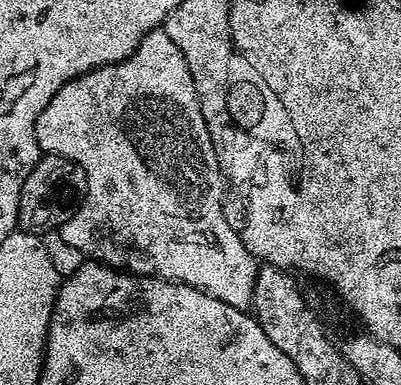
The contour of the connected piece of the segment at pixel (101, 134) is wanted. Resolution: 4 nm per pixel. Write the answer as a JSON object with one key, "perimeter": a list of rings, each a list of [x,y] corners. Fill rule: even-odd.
{"perimeter":[[[163,28],[159,30],[151,30],[151,32],[140,41],[140,46],[136,49],[136,52],[130,55],[126,60],[115,62],[112,66],[103,66],[97,70],[90,71],[88,74],[72,78],[65,86],[58,88],[58,92],[50,100],[50,104],[46,104],[46,108],[42,108],[42,116],[38,116],[38,120],[36,121],[36,139],[38,140],[41,151],[43,151],[44,154],[57,154],[60,157],[65,157],[66,160],[72,161],[76,165],[81,165],[86,174],[86,184],[88,186],[82,191],[84,203],[82,203],[78,208],[75,207],[74,212],[70,214],[69,218],[58,227],[58,233],[62,236],[62,240],[66,240],[66,244],[78,248],[78,252],[82,252],[85,259],[103,262],[105,266],[111,266],[112,269],[121,272],[127,272],[145,278],[164,278],[168,282],[181,282],[187,286],[193,286],[199,290],[204,290],[210,296],[214,296],[214,300],[222,300],[222,304],[230,304],[230,308],[238,308],[239,310],[247,311],[249,307],[251,307],[258,262],[257,259],[253,258],[251,252],[248,251],[244,241],[241,240],[240,230],[237,229],[237,227],[232,227],[235,225],[233,225],[226,216],[222,216],[222,200],[224,199],[224,187],[226,183],[224,181],[224,175],[220,173],[218,160],[214,156],[213,145],[207,131],[207,122],[203,118],[201,109],[198,108],[198,92],[196,91],[196,85],[194,84],[194,76],[190,76],[190,68],[186,64],[186,56],[182,56],[182,52],[177,46],[175,46],[174,40],[170,40],[170,36],[166,36],[166,32]]]}

